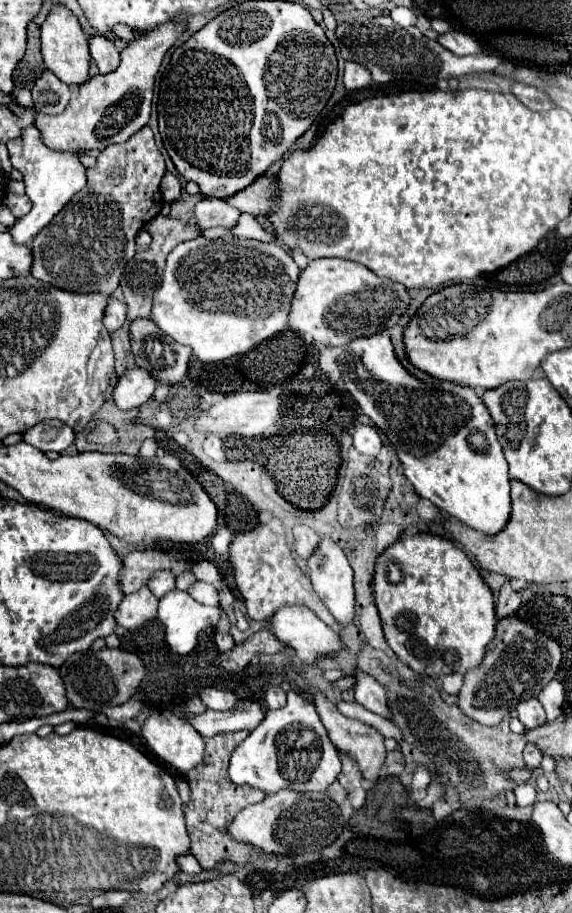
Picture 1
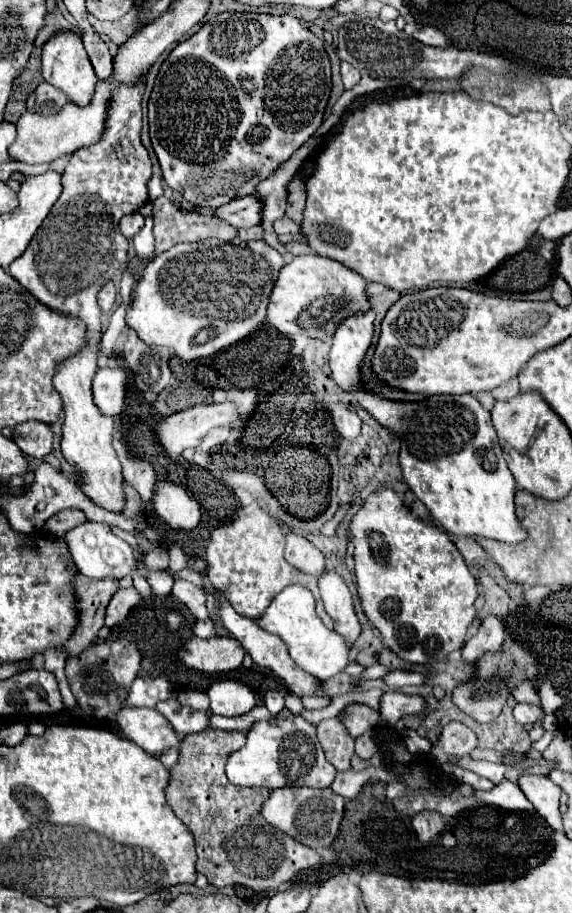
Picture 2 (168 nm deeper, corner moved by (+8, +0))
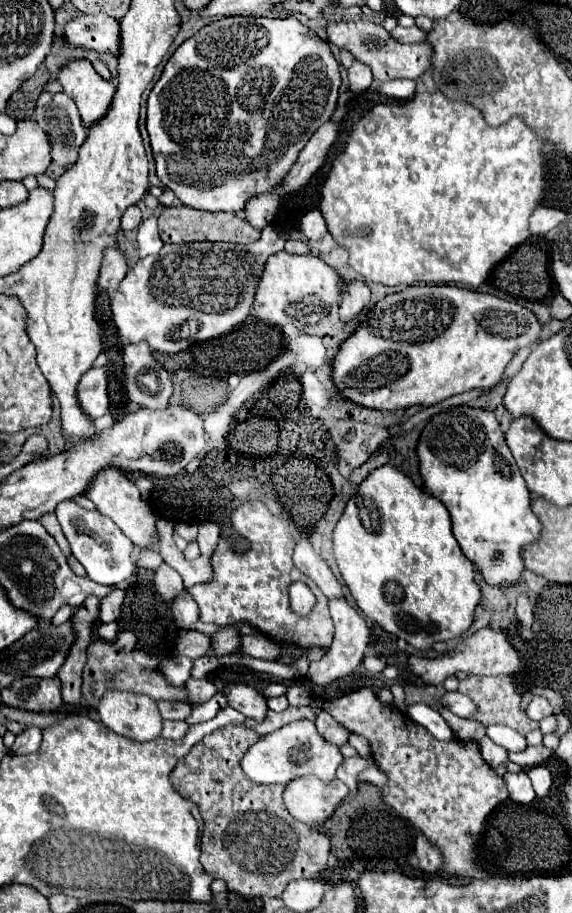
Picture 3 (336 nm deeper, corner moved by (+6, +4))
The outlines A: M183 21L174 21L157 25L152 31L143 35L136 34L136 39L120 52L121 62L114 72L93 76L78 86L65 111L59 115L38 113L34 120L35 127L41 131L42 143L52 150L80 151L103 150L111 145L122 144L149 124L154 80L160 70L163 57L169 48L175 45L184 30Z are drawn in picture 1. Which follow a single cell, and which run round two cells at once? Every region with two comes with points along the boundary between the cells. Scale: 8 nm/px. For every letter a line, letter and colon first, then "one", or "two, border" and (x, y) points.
A: one

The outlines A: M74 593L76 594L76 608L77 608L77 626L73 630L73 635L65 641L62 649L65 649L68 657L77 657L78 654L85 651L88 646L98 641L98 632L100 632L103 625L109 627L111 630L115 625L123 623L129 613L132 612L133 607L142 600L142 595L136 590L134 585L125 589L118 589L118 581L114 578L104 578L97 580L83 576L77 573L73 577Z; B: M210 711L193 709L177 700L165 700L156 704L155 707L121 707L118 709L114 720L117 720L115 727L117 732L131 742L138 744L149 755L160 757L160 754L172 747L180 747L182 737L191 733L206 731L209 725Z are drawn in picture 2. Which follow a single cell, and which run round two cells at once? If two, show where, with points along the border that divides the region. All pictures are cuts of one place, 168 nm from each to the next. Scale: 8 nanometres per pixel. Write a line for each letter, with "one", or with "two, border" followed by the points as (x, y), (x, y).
A: two, border (118, 589), (106, 606), (103, 619), (104, 624)
B: two, border (154, 708), (170, 723), (181, 737)

